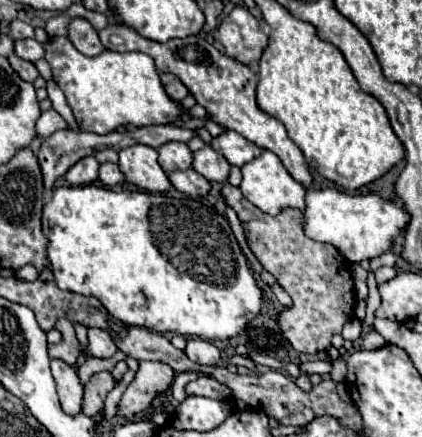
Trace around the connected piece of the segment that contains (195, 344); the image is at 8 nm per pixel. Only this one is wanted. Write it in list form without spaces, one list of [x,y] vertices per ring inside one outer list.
[[[193,337],[187,341],[185,353],[191,361],[197,361],[199,365],[215,365],[221,359],[219,349],[215,345],[211,345],[209,341],[199,339],[199,337]]]

